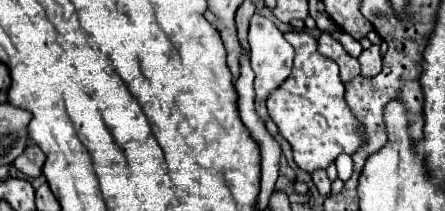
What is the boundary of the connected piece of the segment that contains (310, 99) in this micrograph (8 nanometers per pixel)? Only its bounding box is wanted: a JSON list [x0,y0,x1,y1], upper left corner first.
[267,31,359,173]

